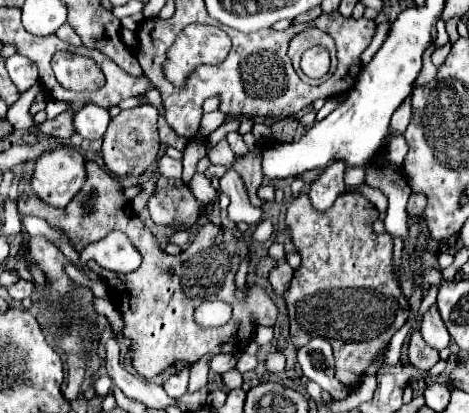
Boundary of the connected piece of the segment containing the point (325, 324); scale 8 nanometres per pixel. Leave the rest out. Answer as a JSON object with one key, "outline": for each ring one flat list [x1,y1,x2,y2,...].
{"outline":[[343,193,331,209,319,213,309,205,307,195,299,195,285,213,285,223,291,229,293,243,301,255,301,265,295,269,289,289,283,297,291,319,291,337,297,347,305,345,313,337,325,337,333,345,335,375,353,389,359,375,377,359,377,355,389,345,393,333,409,319,409,303,403,295,397,275,393,271,393,239,391,235,377,235,373,221,377,219,375,205,361,193]]}

